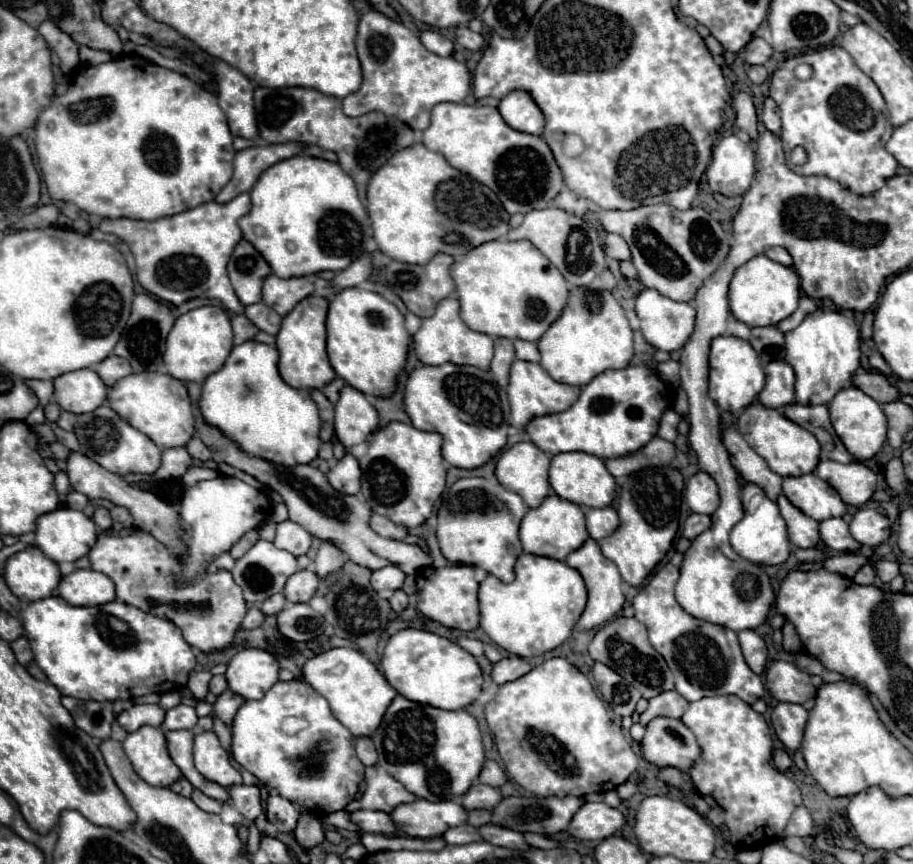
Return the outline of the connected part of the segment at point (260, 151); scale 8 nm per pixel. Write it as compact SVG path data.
M270 144L270 146L252 146L236 152L233 160L233 174L230 182L218 192L216 202L226 204L242 192L250 192L258 176L272 164L292 158L300 152L300 144Z

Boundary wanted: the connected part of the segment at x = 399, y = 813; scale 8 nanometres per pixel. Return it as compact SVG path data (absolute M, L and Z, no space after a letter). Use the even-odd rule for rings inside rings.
M414 800L414 804L400 804L390 812L396 830L410 838L436 838L448 828L466 822L466 810L456 800Z

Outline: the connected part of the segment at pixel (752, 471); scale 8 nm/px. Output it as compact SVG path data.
M726 426L724 430L724 444L742 480L758 484L766 492L766 496L770 496L770 500L776 502L778 496L782 494L782 478L776 472L772 472L766 466L766 462L746 444L746 440L730 426Z

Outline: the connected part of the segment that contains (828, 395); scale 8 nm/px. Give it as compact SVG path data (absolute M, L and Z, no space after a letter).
M816 310L802 324L786 332L786 362L796 374L796 402L828 404L860 366L860 334L854 320L838 310Z

